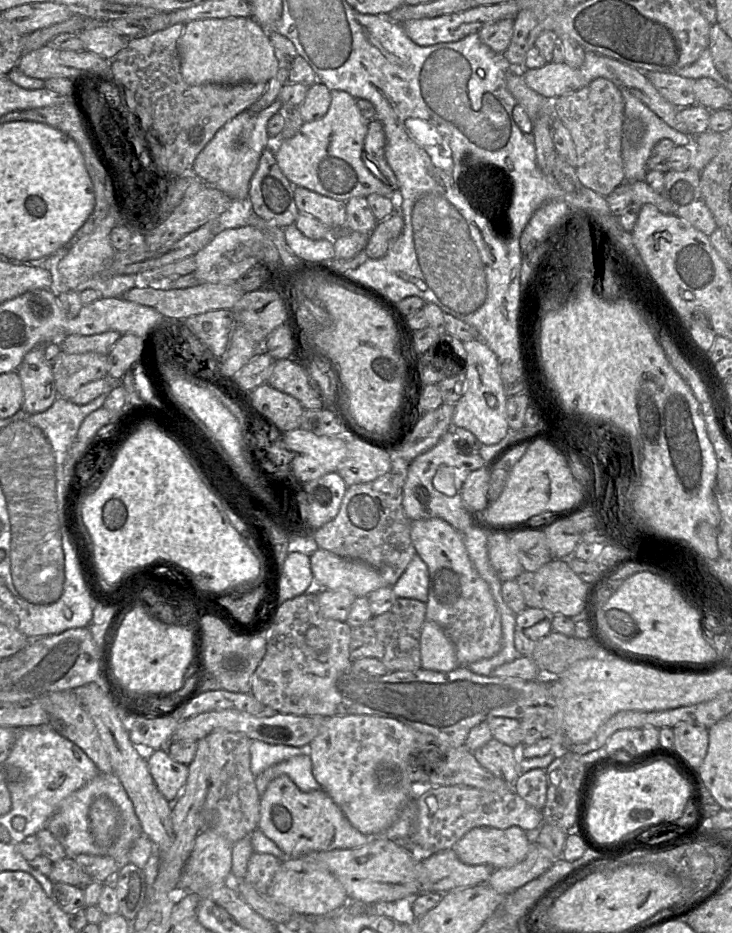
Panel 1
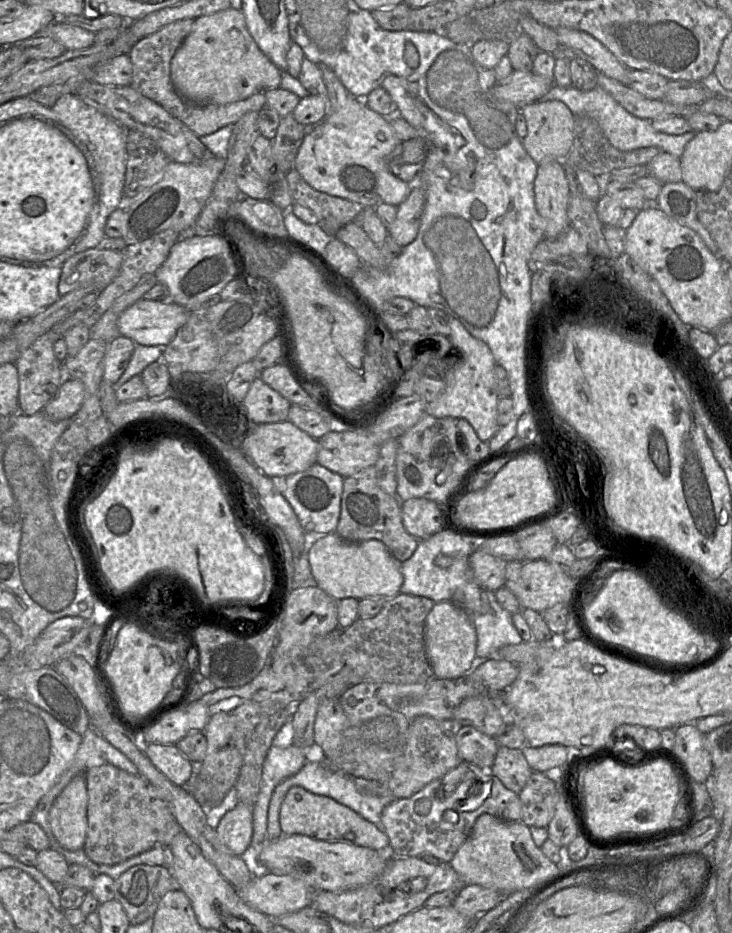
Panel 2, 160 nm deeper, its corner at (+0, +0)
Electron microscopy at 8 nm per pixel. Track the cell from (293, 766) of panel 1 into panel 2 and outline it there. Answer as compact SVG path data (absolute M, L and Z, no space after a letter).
M321 755L309 756L302 769L295 775L285 779L274 790L268 807L267 815L267 840L278 839L282 835L279 816L281 804L293 786L299 786L310 793L326 796L350 808L367 821L383 830L382 812L386 806L397 800L391 794L386 782L376 782L369 779L360 779L344 773L336 772L326 766Z

